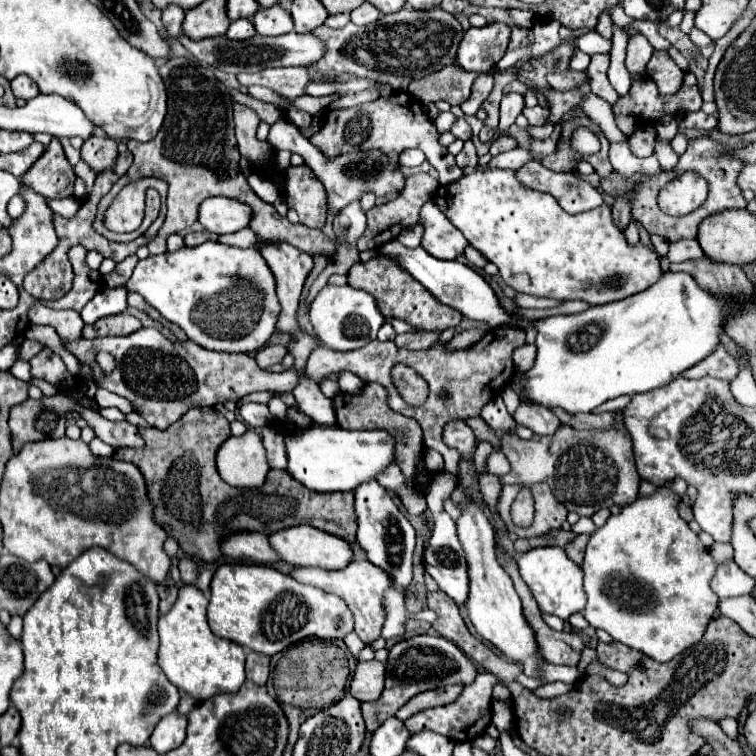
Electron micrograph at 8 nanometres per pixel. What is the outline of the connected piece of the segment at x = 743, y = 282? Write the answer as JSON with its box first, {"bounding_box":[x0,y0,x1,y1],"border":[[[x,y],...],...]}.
{"bounding_box":[670,256,752,300],"border":[[[702,256],[698,260],[686,260],[680,264],[670,264],[672,272],[688,272],[696,278],[696,282],[714,292],[714,294],[726,294],[736,300],[744,300],[750,296],[752,286],[750,280],[746,278],[744,270],[734,264],[724,264],[724,262],[712,262],[708,256]]]}

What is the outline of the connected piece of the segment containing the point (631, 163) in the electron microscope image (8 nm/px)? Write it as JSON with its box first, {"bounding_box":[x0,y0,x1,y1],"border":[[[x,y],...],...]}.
{"bounding_box":[610,142,660,178],"border":[[[626,142],[610,144],[610,162],[612,162],[612,168],[622,172],[626,178],[630,178],[632,174],[656,174],[660,170],[656,154],[648,158],[638,158],[630,154],[630,148]]]}

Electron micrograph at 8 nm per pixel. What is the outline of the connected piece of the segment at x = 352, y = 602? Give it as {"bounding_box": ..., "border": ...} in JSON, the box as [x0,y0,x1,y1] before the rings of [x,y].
{"bounding_box":[290,558,392,642],"border":[[[356,558],[350,562],[350,566],[344,566],[342,570],[324,570],[324,568],[294,568],[290,576],[302,584],[310,584],[316,588],[322,588],[324,592],[332,592],[338,598],[346,602],[354,616],[354,632],[366,642],[374,642],[380,638],[380,628],[384,624],[384,612],[382,612],[382,594],[392,584],[390,576],[380,570],[378,566],[370,564],[366,558]]]}

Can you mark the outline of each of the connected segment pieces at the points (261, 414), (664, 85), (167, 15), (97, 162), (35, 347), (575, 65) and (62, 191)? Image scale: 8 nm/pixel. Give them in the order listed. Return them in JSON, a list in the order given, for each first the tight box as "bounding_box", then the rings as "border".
[{"bounding_box":[238,402,270,428],"border":[[[248,402],[244,404],[240,410],[238,410],[240,418],[250,426],[250,428],[262,428],[270,422],[270,412],[264,404],[254,404],[254,402]]]},{"bounding_box":[646,50,684,96],"border":[[[656,50],[646,66],[648,76],[656,82],[662,96],[672,96],[680,90],[684,72],[674,64],[674,60],[664,50]]]},{"bounding_box":[162,4,184,38],"border":[[[170,4],[162,10],[162,22],[166,26],[166,32],[170,38],[176,38],[178,32],[180,32],[180,26],[182,26],[182,20],[184,20],[184,10],[176,4]]]},{"bounding_box":[82,136,118,172],"border":[[[90,136],[82,144],[82,160],[86,160],[96,172],[102,172],[102,170],[114,166],[114,160],[118,156],[116,148],[118,146],[112,138]]]},{"bounding_box":[20,340,44,360],"border":[[[24,340],[22,348],[20,348],[20,358],[22,358],[22,360],[30,360],[30,358],[32,358],[32,356],[36,356],[42,348],[44,348],[44,344],[40,344],[40,342]]]},{"bounding_box":[572,50,590,70],"border":[[[574,50],[572,54],[572,70],[586,70],[590,64],[590,56],[582,50]]]},{"bounding_box":[22,138,76,198],"border":[[[52,138],[46,152],[22,176],[22,186],[32,188],[46,198],[70,198],[74,180],[76,174],[68,164],[60,142]]]}]

